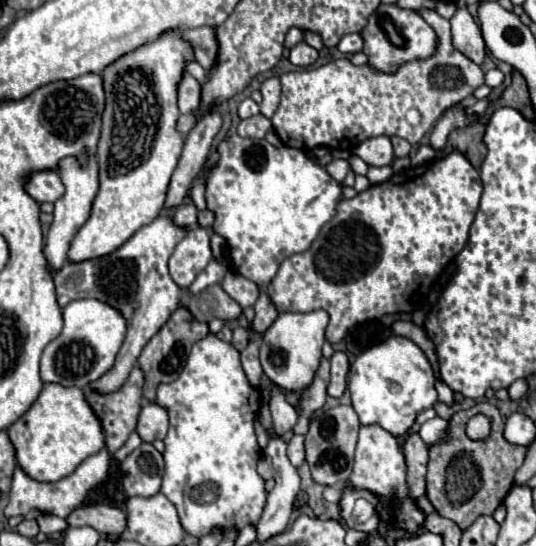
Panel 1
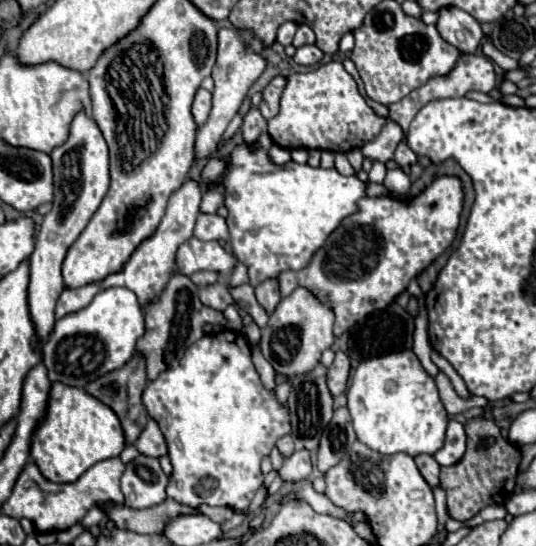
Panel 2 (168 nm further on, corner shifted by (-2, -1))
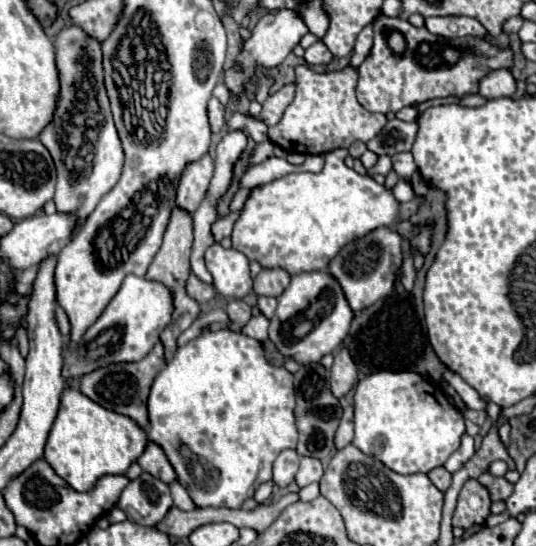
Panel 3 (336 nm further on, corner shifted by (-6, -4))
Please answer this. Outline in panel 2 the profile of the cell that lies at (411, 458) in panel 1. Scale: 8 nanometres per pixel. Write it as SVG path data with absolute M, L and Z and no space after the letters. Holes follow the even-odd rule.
M421 455L421 457L415 457L415 463L417 463L421 475L425 477L425 481L431 487L437 487L439 485L439 469L441 469L437 465L437 461L433 457L429 457L429 455Z

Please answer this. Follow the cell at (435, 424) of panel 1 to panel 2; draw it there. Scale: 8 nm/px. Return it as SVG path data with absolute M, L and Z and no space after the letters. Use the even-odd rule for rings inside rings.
M451 419L449 421L449 429L447 429L447 437L445 437L445 445L443 445L443 449L439 449L433 455L435 461L439 465L443 465L443 467L457 463L463 457L463 453L465 453L465 439L467 437L465 437L463 425L459 421Z

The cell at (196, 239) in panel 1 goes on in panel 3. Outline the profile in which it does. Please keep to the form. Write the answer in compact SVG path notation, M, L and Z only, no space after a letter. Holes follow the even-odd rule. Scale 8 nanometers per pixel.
M213 244L205 250L205 266L211 272L213 284L221 296L243 298L251 292L253 280L249 276L249 260L245 254Z

